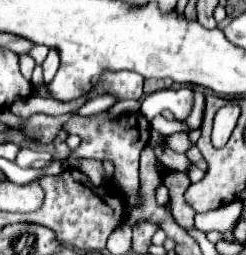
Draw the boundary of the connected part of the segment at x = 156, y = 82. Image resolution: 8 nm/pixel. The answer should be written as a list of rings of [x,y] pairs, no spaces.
[[[148,79],[148,81],[144,83],[144,93],[148,95],[148,93],[152,93],[152,91],[168,89],[168,87],[172,87],[172,81],[168,81],[168,79]]]

